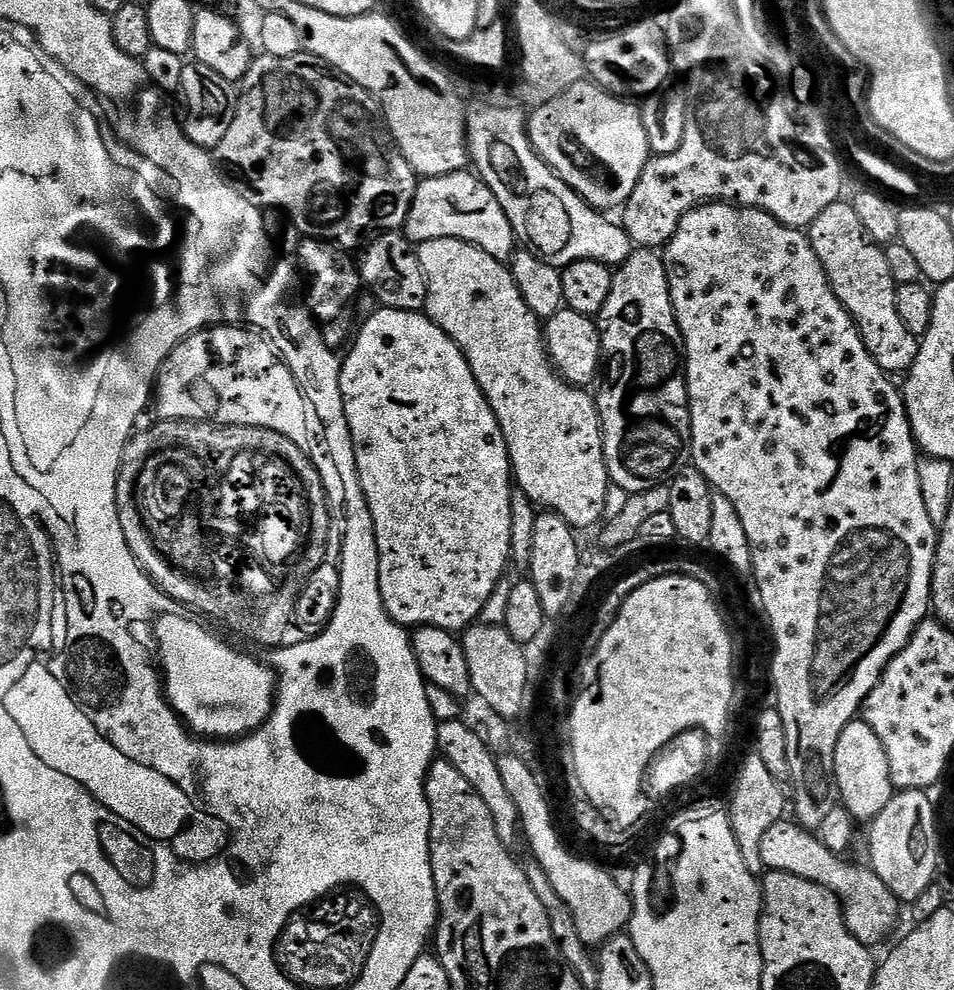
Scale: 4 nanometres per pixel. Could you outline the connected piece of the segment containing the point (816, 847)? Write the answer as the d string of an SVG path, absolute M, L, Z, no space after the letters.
M783 820L766 830L762 838L761 855L765 869L788 872L828 887L843 904L844 918L850 933L867 948L874 948L874 945L893 935L901 901L871 867L844 861L843 857L826 847L817 835L801 828L799 823Z

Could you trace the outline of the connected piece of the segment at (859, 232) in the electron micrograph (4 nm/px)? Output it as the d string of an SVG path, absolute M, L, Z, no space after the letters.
M851 202L826 206L826 210L814 218L806 235L822 262L834 294L855 320L862 342L876 365L889 374L907 373L918 358L920 340L910 334L910 330L906 330L906 322L898 318L894 303L898 285L887 265L887 254L881 245L870 238L870 234L866 234L866 226L862 226L858 210L854 210Z

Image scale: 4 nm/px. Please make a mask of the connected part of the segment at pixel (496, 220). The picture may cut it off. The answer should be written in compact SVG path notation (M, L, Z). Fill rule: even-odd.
M465 170L423 177L417 183L412 205L406 214L403 235L408 237L413 246L430 242L434 238L458 238L486 250L490 258L511 261L518 248L516 231L502 210L494 190L490 190L490 186L486 186L479 175L472 173L471 176L470 173Z

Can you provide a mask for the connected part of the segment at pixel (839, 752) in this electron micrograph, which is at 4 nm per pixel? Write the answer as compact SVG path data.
M864 719L851 720L842 730L834 754L834 766L842 807L853 820L871 822L882 810L886 810L886 802L890 802L894 794L890 762L886 758L882 738L874 734L874 730Z

